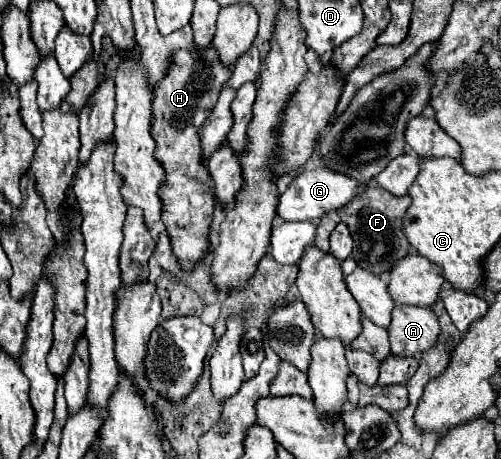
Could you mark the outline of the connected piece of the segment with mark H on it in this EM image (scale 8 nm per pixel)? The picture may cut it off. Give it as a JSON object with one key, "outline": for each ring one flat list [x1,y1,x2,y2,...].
{"outline":[[212,47,204,51,196,51,196,55,188,51,176,51,176,67,168,71,168,79,160,87,154,89,154,123,152,135,158,143,156,157,164,163,166,183,160,189,160,197,164,199,164,225,172,239,172,247,184,271,190,271,194,263,208,249,208,233,214,215,214,197,212,197,212,177,206,167,200,167,200,139,198,131,202,123,212,113,222,85,230,79,230,69,216,59,216,51]]}

